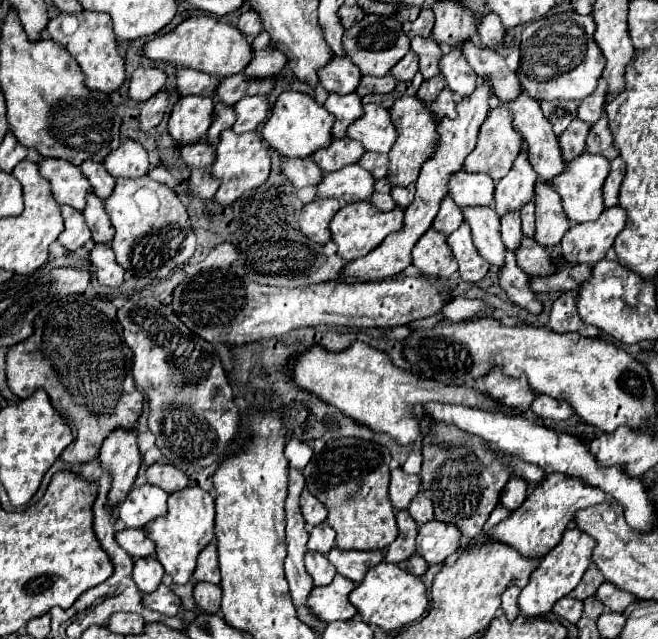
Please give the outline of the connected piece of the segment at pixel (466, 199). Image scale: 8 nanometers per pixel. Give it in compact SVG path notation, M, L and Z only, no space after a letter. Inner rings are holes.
M457 171L449 179L449 195L459 207L489 205L493 201L493 189L495 181L487 173Z

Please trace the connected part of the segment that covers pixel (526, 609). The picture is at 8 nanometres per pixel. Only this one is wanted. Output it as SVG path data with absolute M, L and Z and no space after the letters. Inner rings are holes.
M567 529L561 537L561 543L557 543L545 557L539 559L539 565L531 573L527 587L523 591L519 587L509 587L503 593L503 605L501 607L507 615L507 619L515 621L515 617L519 615L519 609L525 617L537 617L541 613L549 613L557 599L569 595L579 585L583 573L591 565L593 549L595 549L595 539L591 539L587 533L583 533L579 529ZM517 599L519 599L519 605L517 605Z

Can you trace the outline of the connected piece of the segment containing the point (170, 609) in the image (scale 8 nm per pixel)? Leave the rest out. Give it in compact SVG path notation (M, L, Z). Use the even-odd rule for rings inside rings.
M159 585L157 591L143 595L143 607L151 609L151 611L159 611L165 615L177 615L179 607L181 607L181 599L167 587L167 585Z

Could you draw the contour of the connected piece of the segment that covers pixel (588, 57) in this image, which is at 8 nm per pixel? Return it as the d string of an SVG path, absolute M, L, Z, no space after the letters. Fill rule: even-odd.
M573 11L555 13L529 23L521 37L521 65L517 71L521 87L539 101L587 99L595 91L597 79L601 77L601 71L605 67L601 49L593 39L593 31L595 31L593 17L577 15Z

